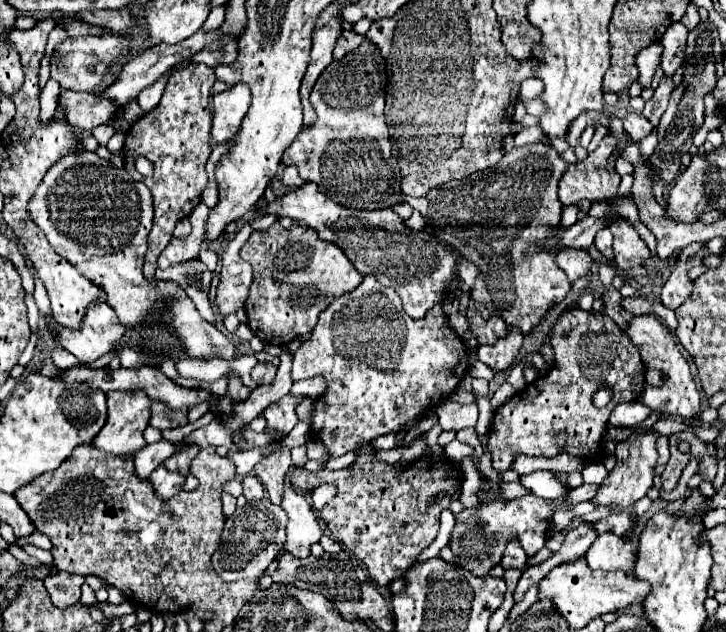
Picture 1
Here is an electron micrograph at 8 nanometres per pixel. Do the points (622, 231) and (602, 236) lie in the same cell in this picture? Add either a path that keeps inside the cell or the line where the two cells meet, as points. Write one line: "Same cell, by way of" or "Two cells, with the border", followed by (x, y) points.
Two cells, with the border (607, 229), (610, 230), (610, 232), (612, 233), (612, 248), (613, 253), (615, 255), (615, 262)

